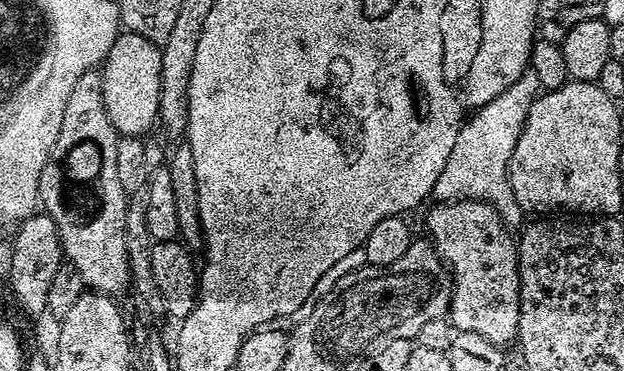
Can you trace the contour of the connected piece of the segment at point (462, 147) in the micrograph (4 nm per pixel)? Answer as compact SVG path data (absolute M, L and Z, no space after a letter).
M527 68L511 86L500 92L500 96L496 96L496 100L488 100L488 104L471 113L462 123L460 136L456 136L456 144L452 144L452 152L448 155L448 164L444 164L444 172L440 172L440 180L436 180L434 185L433 197L438 202L460 202L463 198L473 198L475 202L487 202L493 206L507 224L523 221L524 211L510 187L508 167L516 140L520 140L528 112L539 93L536 72Z

